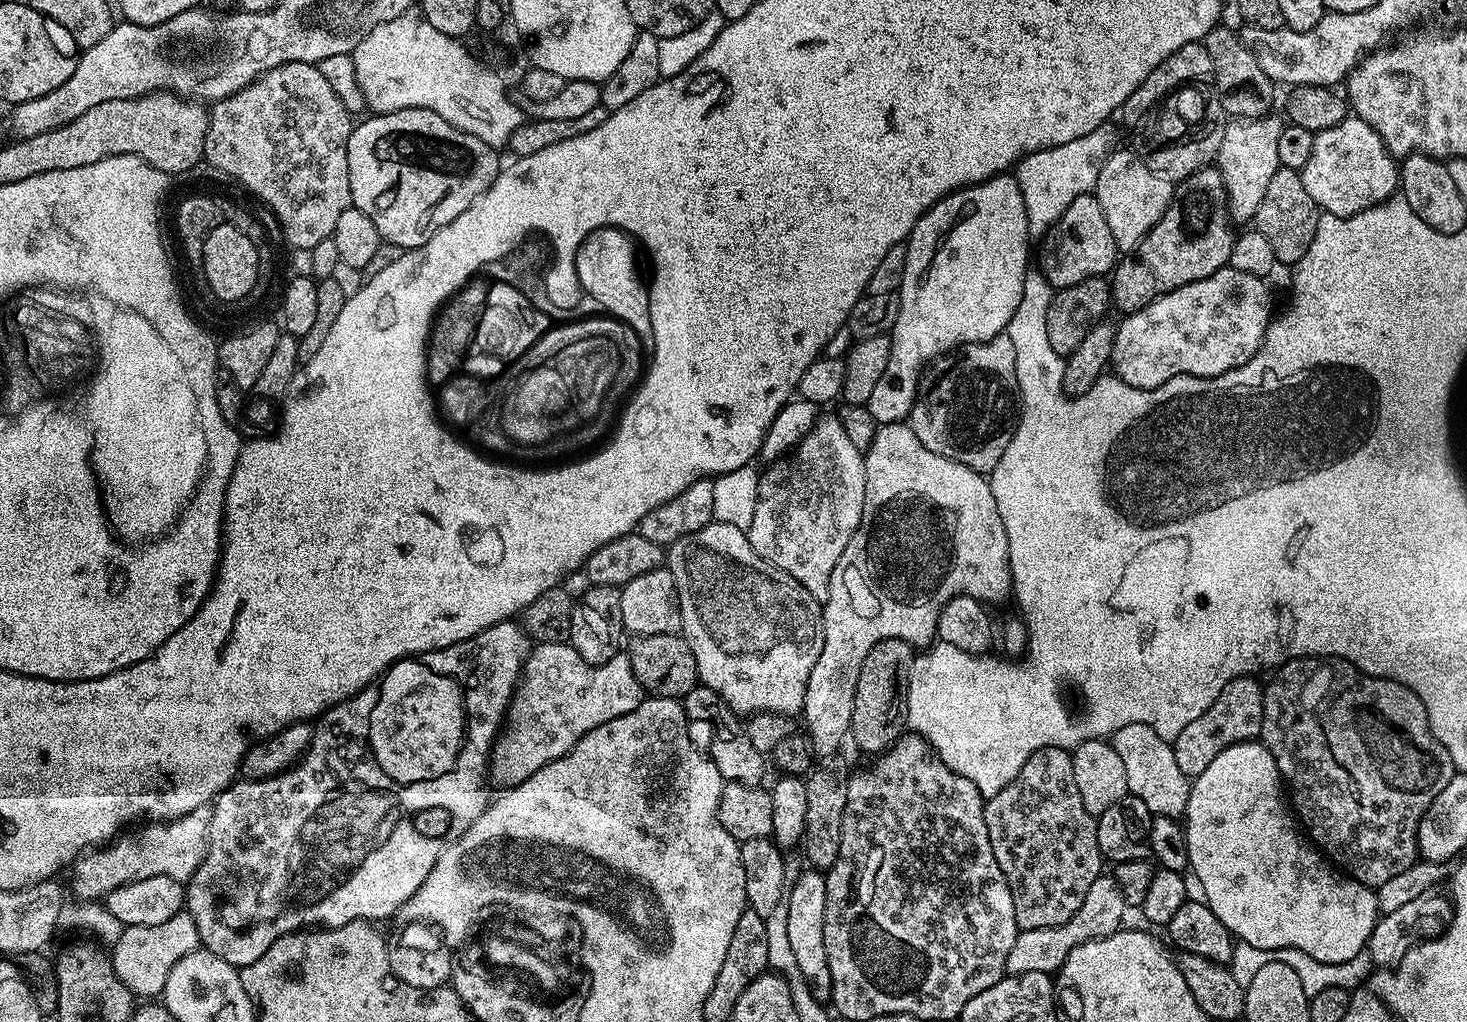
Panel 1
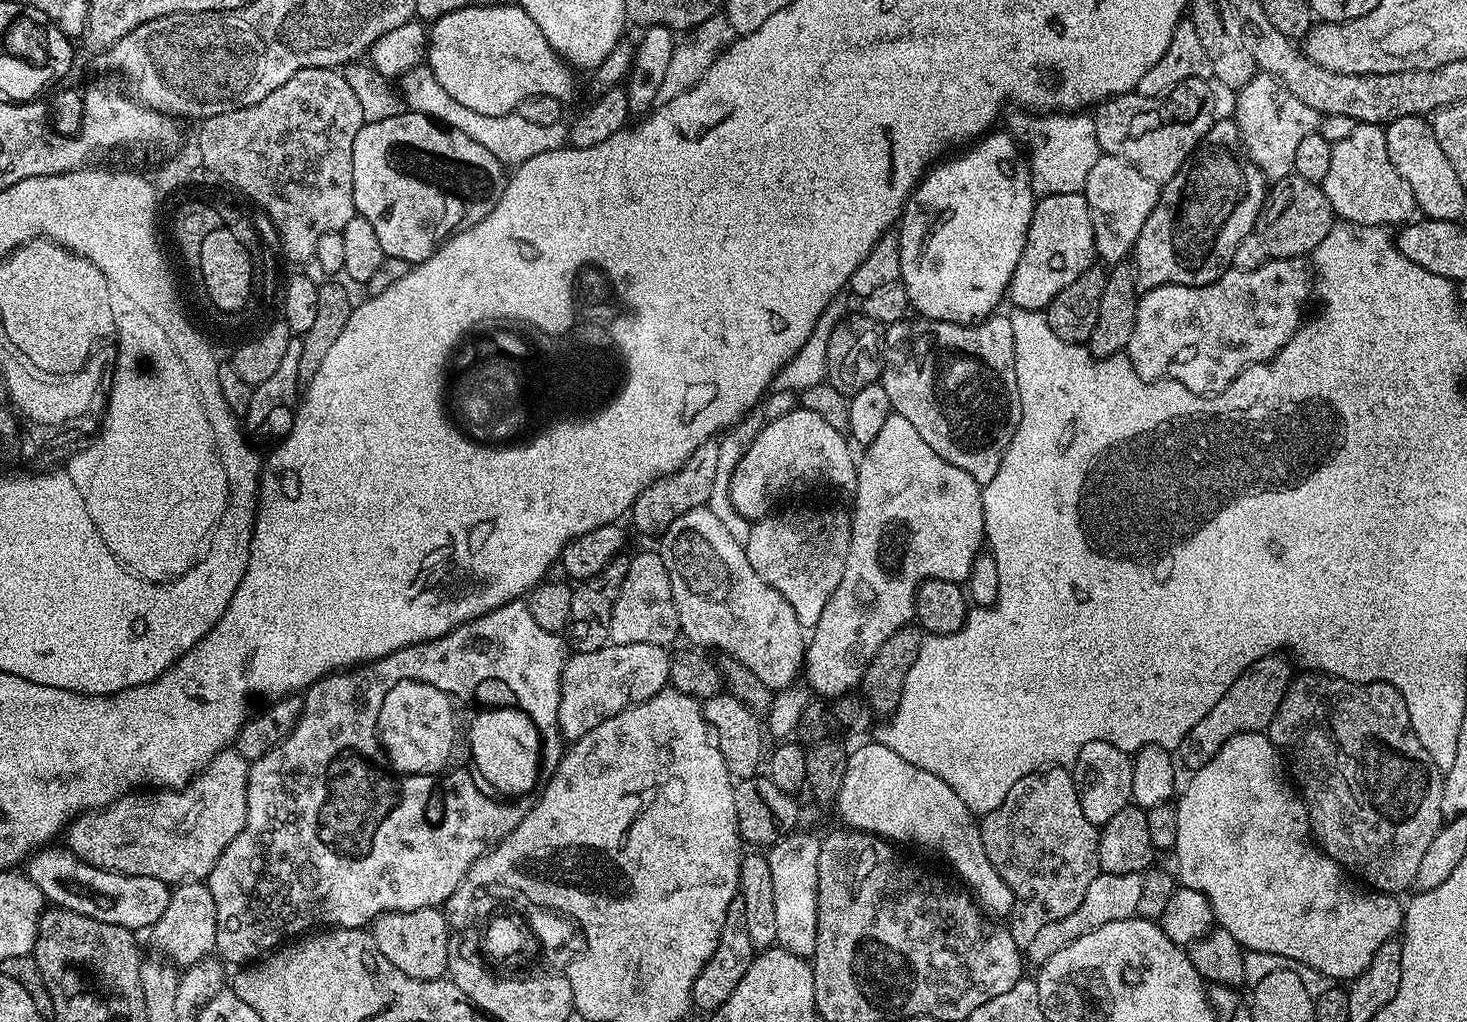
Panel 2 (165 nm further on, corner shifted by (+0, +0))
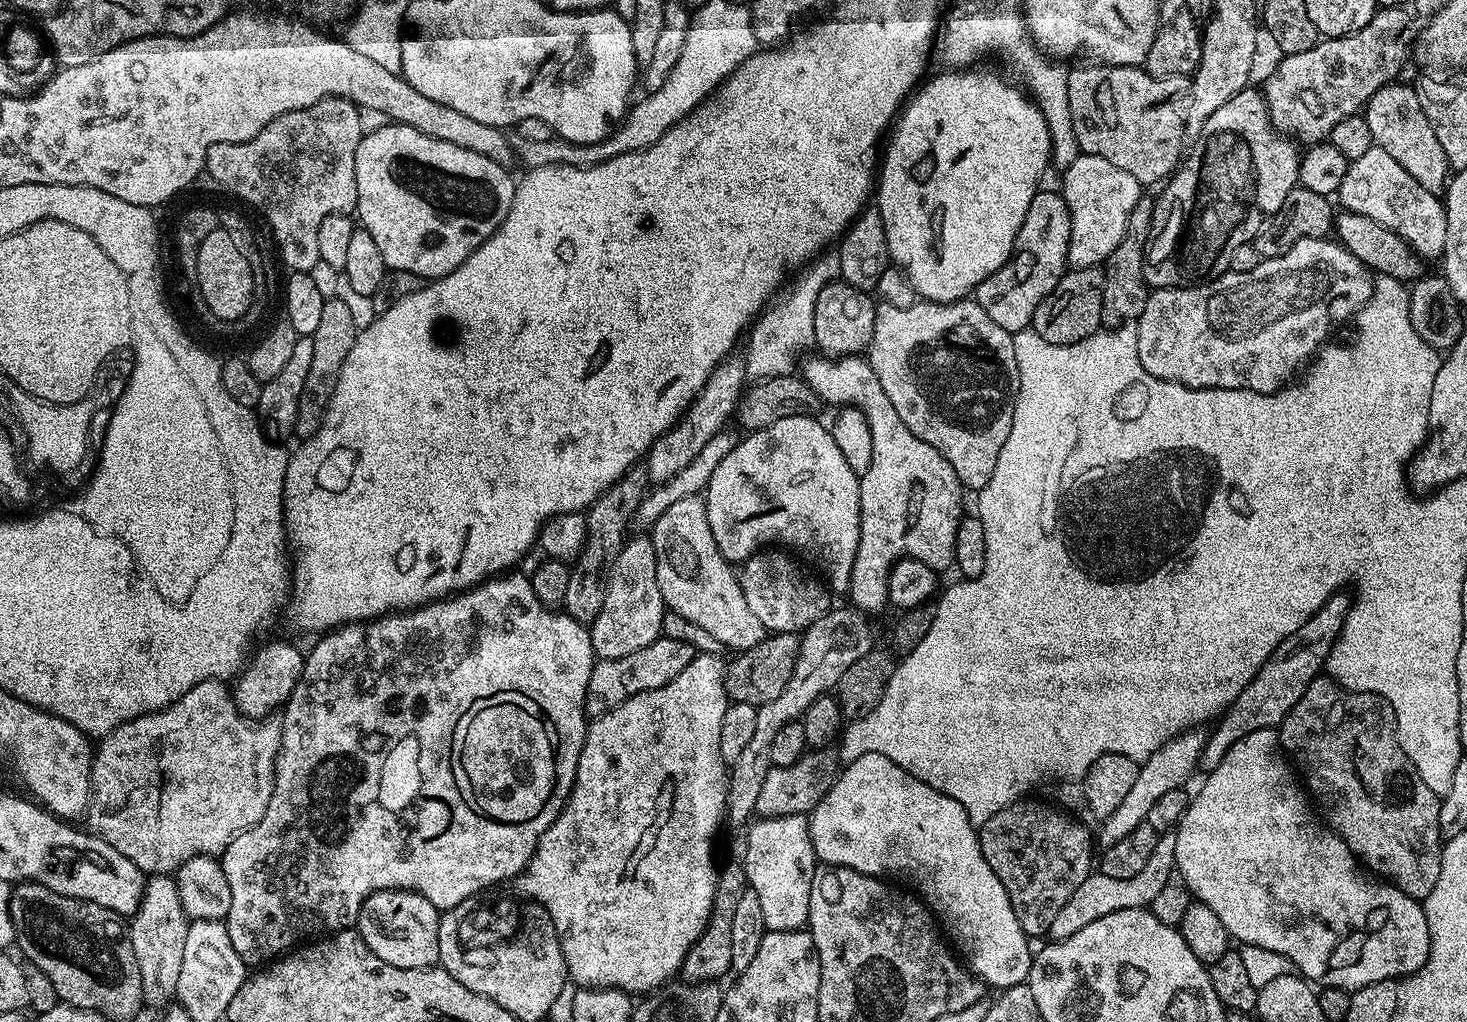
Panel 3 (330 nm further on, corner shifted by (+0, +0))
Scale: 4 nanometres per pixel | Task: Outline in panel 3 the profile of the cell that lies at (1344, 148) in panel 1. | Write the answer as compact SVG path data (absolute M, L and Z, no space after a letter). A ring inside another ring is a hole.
M1373 147L1362 154L1362 158L1351 161L1346 170L1346 178L1342 178L1342 186L1338 193L1338 204L1345 212L1363 214L1365 218L1374 218L1374 222L1382 222L1390 230L1394 230L1399 236L1416 251L1417 256L1424 262L1429 260L1439 261L1444 254L1446 246L1446 208L1443 199L1437 193L1425 190L1418 186L1386 150Z

